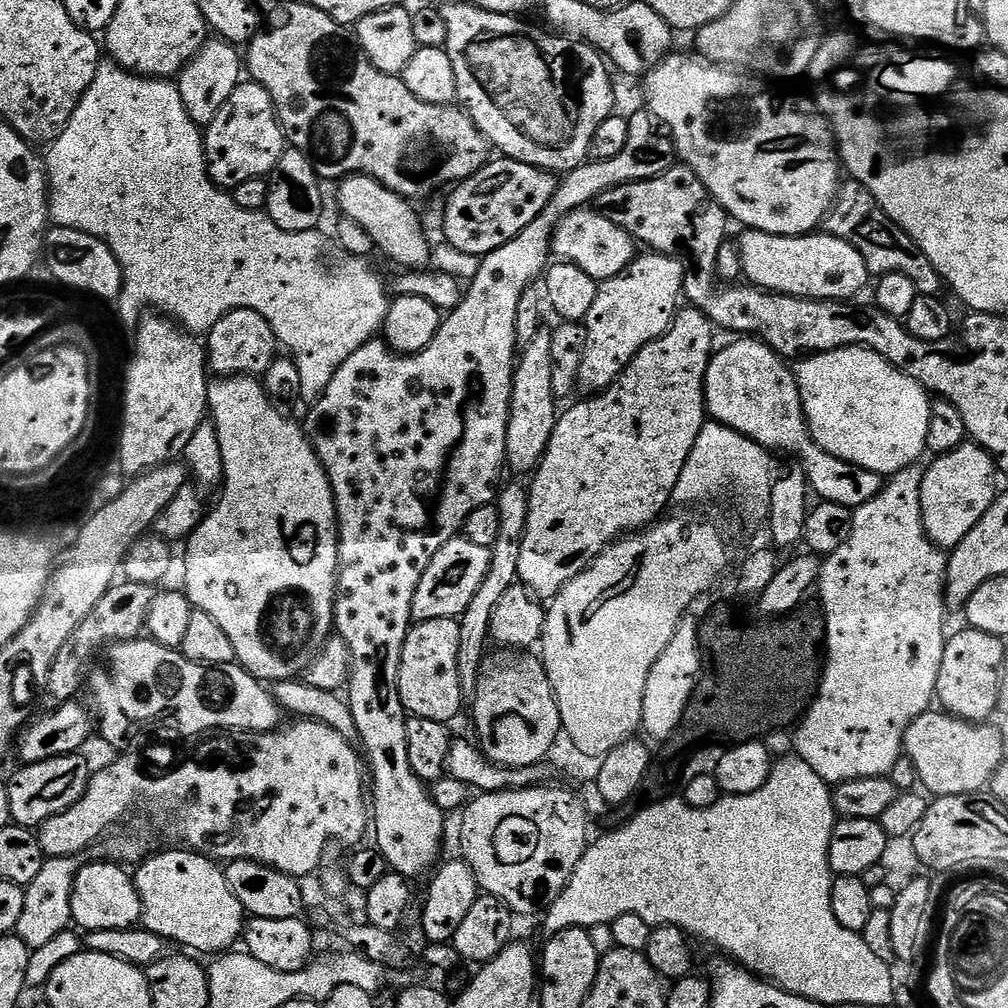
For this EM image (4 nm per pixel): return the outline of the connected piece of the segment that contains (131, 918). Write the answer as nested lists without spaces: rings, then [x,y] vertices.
[[[87,864],[76,876],[72,891],[72,919],[85,933],[98,930],[126,930],[137,927],[142,920],[142,902],[135,879],[116,864]]]

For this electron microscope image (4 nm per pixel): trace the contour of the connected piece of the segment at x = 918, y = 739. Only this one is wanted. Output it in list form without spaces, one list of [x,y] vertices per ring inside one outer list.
[[[940,710],[923,712],[904,735],[904,756],[914,762],[914,770],[918,770],[919,787],[933,797],[985,791],[1006,759],[1004,736],[990,725],[959,720]]]

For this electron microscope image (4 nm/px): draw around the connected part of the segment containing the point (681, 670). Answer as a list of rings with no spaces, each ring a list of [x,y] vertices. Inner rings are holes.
[[[685,618],[678,626],[674,638],[670,638],[670,646],[662,650],[662,658],[654,662],[654,670],[646,682],[643,727],[652,728],[654,739],[667,742],[674,734],[674,730],[684,721],[692,691],[696,688],[701,675],[700,624],[692,621],[692,618]]]

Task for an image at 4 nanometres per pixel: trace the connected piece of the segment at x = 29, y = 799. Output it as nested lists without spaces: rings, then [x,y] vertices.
[[[83,755],[59,756],[43,760],[37,764],[24,764],[7,781],[10,790],[10,814],[19,827],[39,829],[54,814],[62,814],[74,802],[82,798],[88,789],[90,767],[83,760]]]

